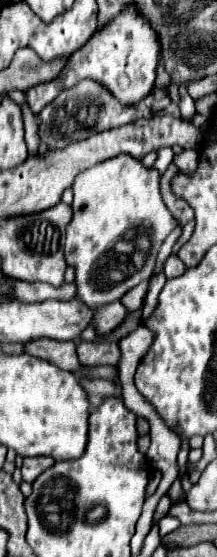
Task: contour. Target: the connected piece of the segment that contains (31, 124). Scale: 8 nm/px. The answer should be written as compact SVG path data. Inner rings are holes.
M28 102L22 104L22 114L24 114L24 126L26 126L26 144L28 144L28 152L30 156L38 156L38 146L40 146L40 138L38 138L38 120L32 114Z

